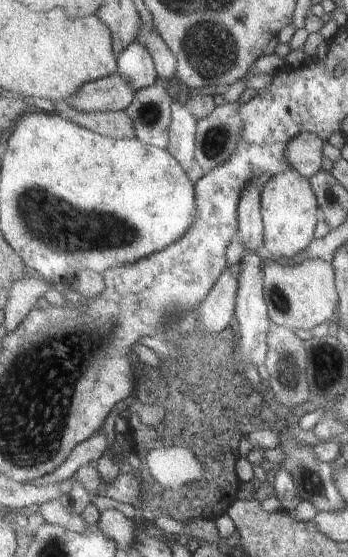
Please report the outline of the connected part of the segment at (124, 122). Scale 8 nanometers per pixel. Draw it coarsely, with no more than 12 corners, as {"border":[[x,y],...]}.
{"border":[[66,101],[55,111],[66,120],[116,139],[136,139],[126,111],[76,112]]}

